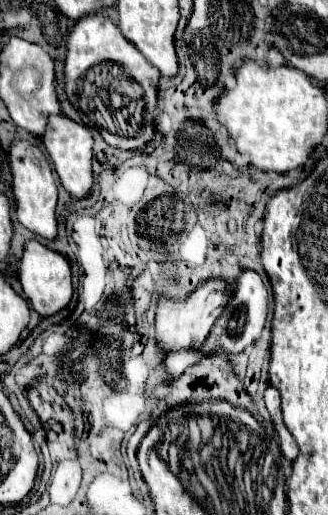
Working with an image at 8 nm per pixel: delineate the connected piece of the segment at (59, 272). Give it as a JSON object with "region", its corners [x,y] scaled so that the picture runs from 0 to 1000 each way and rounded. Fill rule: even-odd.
{"region":[[[88,466],[76,474],[76,489],[70,489],[64,517],[58,517],[58,544],[64,544],[70,567],[76,567],[82,583],[95,586],[101,602],[131,617],[174,610],[180,602],[204,598],[216,586],[223,551],[216,551],[216,517],[210,517],[204,501],[137,482],[113,466]]]}

